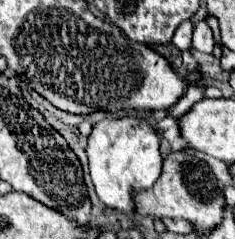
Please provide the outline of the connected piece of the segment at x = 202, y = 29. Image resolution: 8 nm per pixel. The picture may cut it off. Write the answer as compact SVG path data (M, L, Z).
M199 21L193 29L193 41L191 47L201 51L201 53L211 53L213 51L213 31L205 21Z

